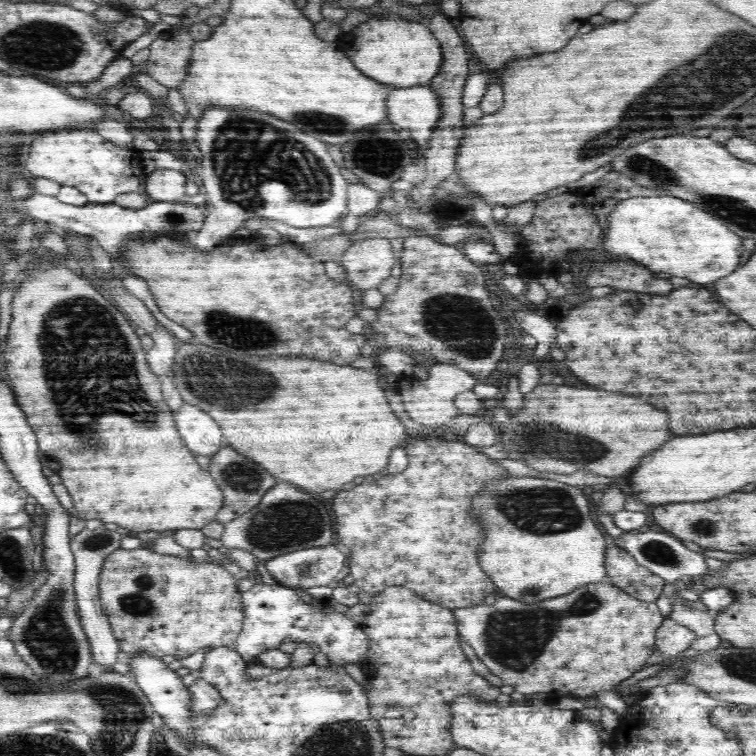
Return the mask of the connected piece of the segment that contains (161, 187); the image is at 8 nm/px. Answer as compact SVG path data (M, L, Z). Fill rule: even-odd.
M155 170L144 177L144 192L151 201L177 202L185 195L187 178L178 170Z

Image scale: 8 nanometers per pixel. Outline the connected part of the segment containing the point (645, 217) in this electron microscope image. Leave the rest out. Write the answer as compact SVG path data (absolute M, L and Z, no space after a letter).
M674 196L622 200L607 221L602 248L610 255L630 258L652 272L668 272L698 284L716 282L734 272L744 252L740 238L722 222Z

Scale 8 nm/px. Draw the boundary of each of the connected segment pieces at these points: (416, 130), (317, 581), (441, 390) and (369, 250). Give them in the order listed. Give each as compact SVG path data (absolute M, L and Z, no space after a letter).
M428 84L414 86L414 88L392 88L385 101L387 119L397 125L411 142L418 142L420 148L424 148L422 144L432 140L430 134L436 122L441 119L441 104L435 90L432 90Z
M328 543L272 558L264 565L278 584L306 590L330 584L346 567L346 558L338 544Z
M440 362L428 367L426 380L418 380L412 374L410 376L398 375L396 389L400 392L402 404L411 420L414 423L424 424L428 432L437 433L441 432L440 427L445 428L448 421L461 413L455 405L455 398L458 394L472 390L478 381L454 364L442 364Z
M366 237L365 241L356 241L340 258L340 264L345 269L347 283L356 286L360 291L378 290L381 282L390 276L394 267L394 252L387 238Z

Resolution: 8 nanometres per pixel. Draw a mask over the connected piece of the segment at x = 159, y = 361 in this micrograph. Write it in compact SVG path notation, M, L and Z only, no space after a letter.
M161 324L156 330L152 330L149 335L154 340L154 344L152 348L145 352L148 368L158 378L164 378L168 374L168 370L171 370L180 341Z

